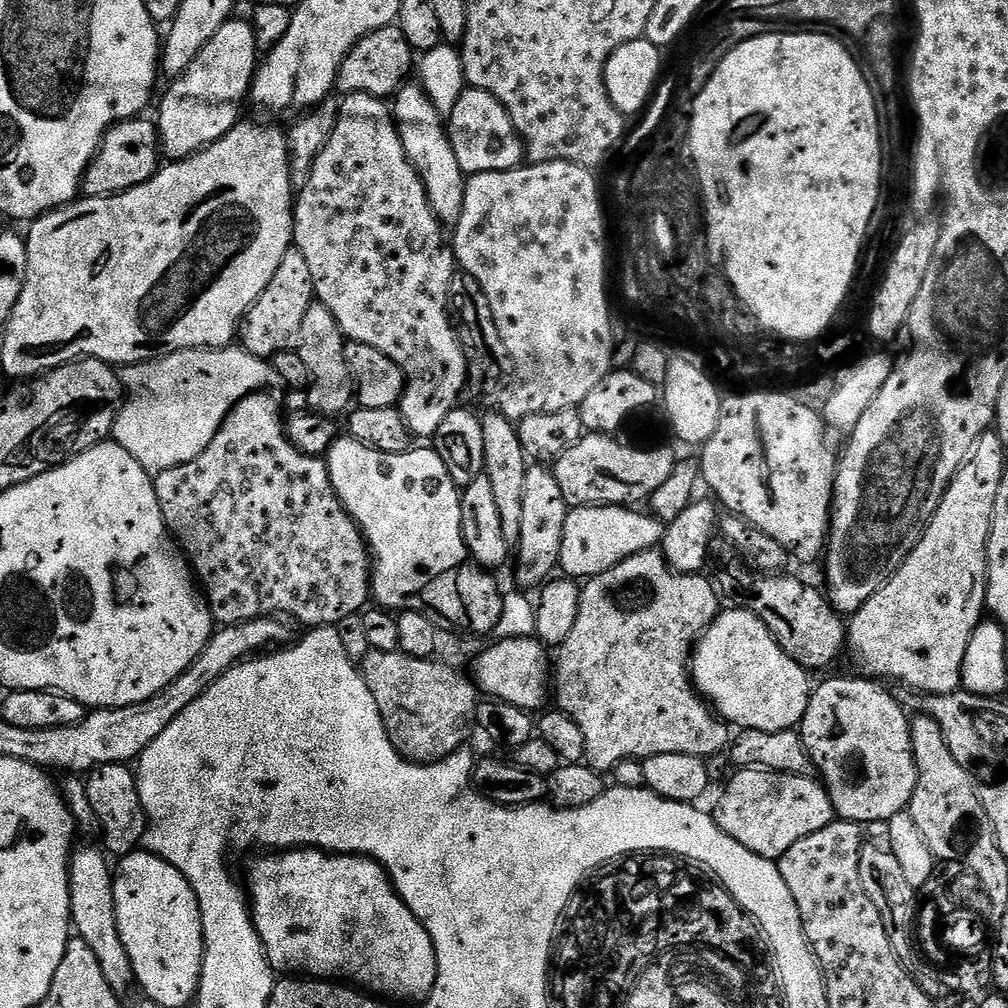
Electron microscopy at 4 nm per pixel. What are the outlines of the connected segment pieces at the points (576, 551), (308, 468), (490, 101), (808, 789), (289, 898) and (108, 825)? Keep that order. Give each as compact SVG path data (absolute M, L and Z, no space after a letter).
M632 506L574 508L566 518L559 571L568 578L591 578L618 566L626 558L661 547L665 521L655 520Z
M261 390L242 398L242 402L232 407L230 414L222 422L218 434L214 434L210 446L206 446L206 450L202 450L198 458L182 466L174 466L170 470L155 473L154 483L158 494L158 506L162 510L164 525L168 527L169 533L180 545L189 564L192 565L199 587L207 599L209 608L212 609L212 619L217 625L242 624L245 620L272 618L277 614L283 614L293 621L296 619L309 624L307 627L312 630L325 626L340 626L343 625L343 620L350 619L355 612L360 614L365 611L364 603L370 600L372 590L374 561L363 532L352 519L351 514L345 510L343 502L334 490L327 463L321 457L306 454L292 445L292 439L288 437L286 416L280 413L280 404L272 396L275 395L271 391Z
M465 87L458 98L458 106L454 106L452 113L446 117L446 127L454 158L458 158L458 166L462 166L465 177L483 172L505 172L525 163L524 141L516 133L508 109L498 102L498 98L486 94L486 90Z
M742 768L723 785L722 791L724 797L720 800L720 809L714 812L716 823L730 838L746 846L746 850L767 860L779 861L780 856L794 846L794 842L822 830L834 819L827 788L811 775L791 776L785 772L765 772L762 768Z
M314 848L299 850L284 850L279 854L264 854L261 860L256 860L248 868L248 884L246 880L246 896L250 901L252 925L260 935L264 944L264 952L273 969L280 974L295 974L300 978L315 978L329 982L343 981L345 985L355 986L368 994L375 994L385 1001L401 1000L404 1004L423 1005L434 990L436 981L436 951L430 934L422 926L422 922L404 905L404 899L396 893L396 888L387 872L378 861L370 860L366 856L341 856L329 854Z
M107 764L93 768L86 776L90 806L94 806L94 814L98 814L100 819L102 841L105 844L103 847L113 857L116 855L116 858L123 858L137 851L143 845L140 844L143 840L145 843L146 833L149 831L148 816L138 794L136 772L130 769L128 764Z

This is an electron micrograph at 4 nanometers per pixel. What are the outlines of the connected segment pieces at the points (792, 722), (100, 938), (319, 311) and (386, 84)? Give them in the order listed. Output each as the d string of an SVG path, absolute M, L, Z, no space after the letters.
M735 606L721 611L712 625L696 641L690 661L692 682L697 692L712 705L717 716L740 730L786 732L795 729L808 709L810 684L809 673L794 658L782 650L780 643L770 634L767 626L752 612Z
M99 847L84 848L73 851L68 867L68 885L70 886L70 910L75 935L94 950L98 958L98 966L102 966L102 974L106 974L106 982L118 994L123 988L133 983L132 963L126 954L126 946L122 946L122 938L118 934L118 918L114 906L114 872L108 869L109 857Z
M313 302L310 310L306 310L306 318L302 318L298 351L302 362L306 362L310 381L306 389L308 408L313 412L319 412L321 416L339 417L339 412L347 413L354 404L350 370L346 370L346 360L343 358L345 343L346 337L340 331L338 322L330 314L330 310L326 310L324 304Z
M387 24L382 30L374 30L366 34L366 38L358 41L354 50L346 54L338 70L335 91L344 96L361 92L381 98L392 98L411 77L408 76L411 72L413 75L414 53L406 42L406 34L402 34L402 30L396 24Z

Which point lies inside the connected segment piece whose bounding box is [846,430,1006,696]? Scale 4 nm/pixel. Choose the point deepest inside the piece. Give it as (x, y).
(916, 629)

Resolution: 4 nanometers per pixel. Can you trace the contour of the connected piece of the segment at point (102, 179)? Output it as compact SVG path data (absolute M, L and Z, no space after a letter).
M133 118L122 120L109 128L92 164L84 172L82 192L85 197L113 196L116 192L125 192L134 186L150 182L162 167L162 149L160 129L157 121Z

